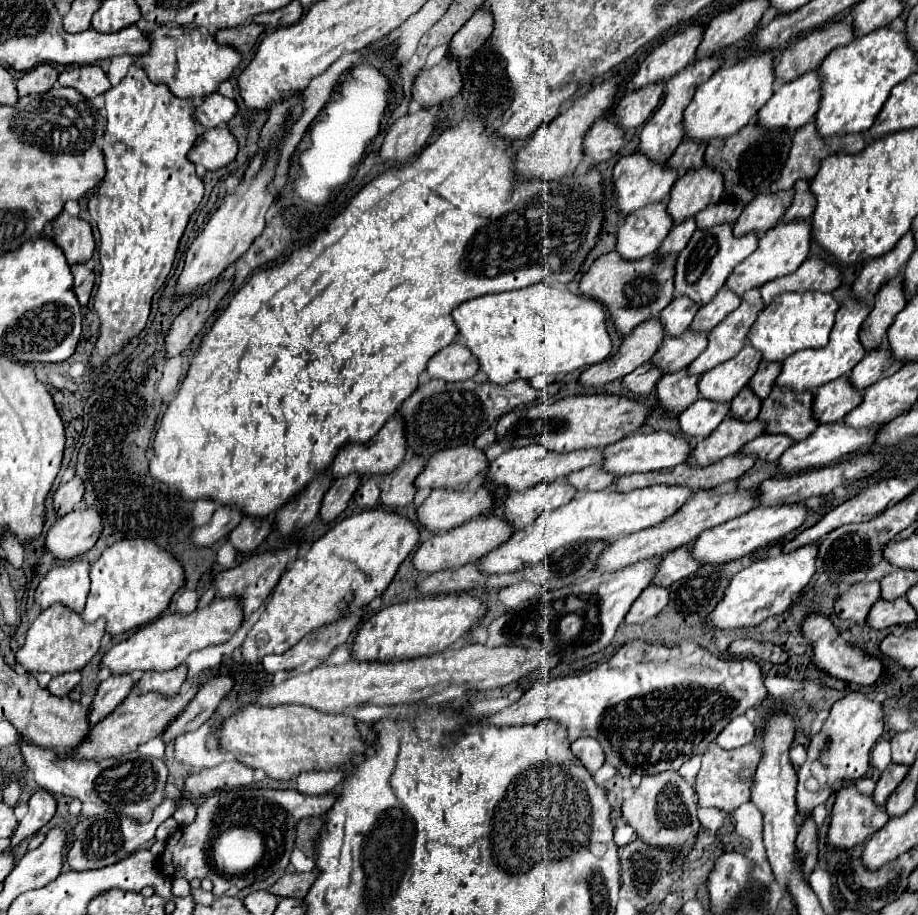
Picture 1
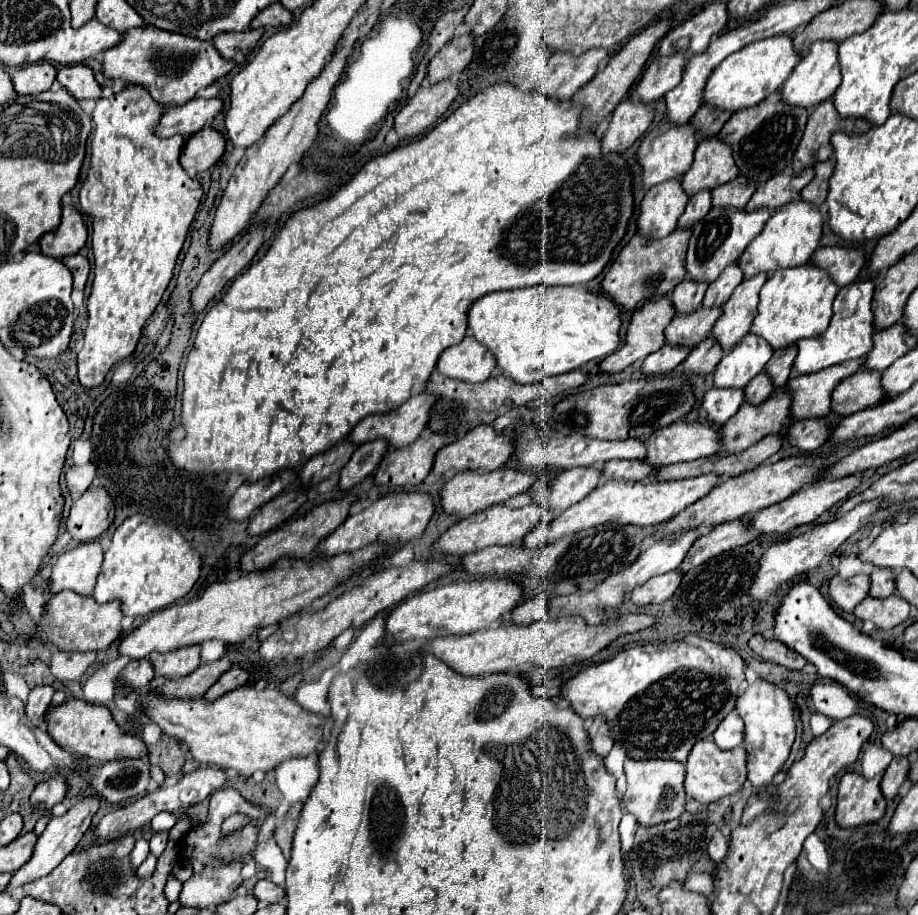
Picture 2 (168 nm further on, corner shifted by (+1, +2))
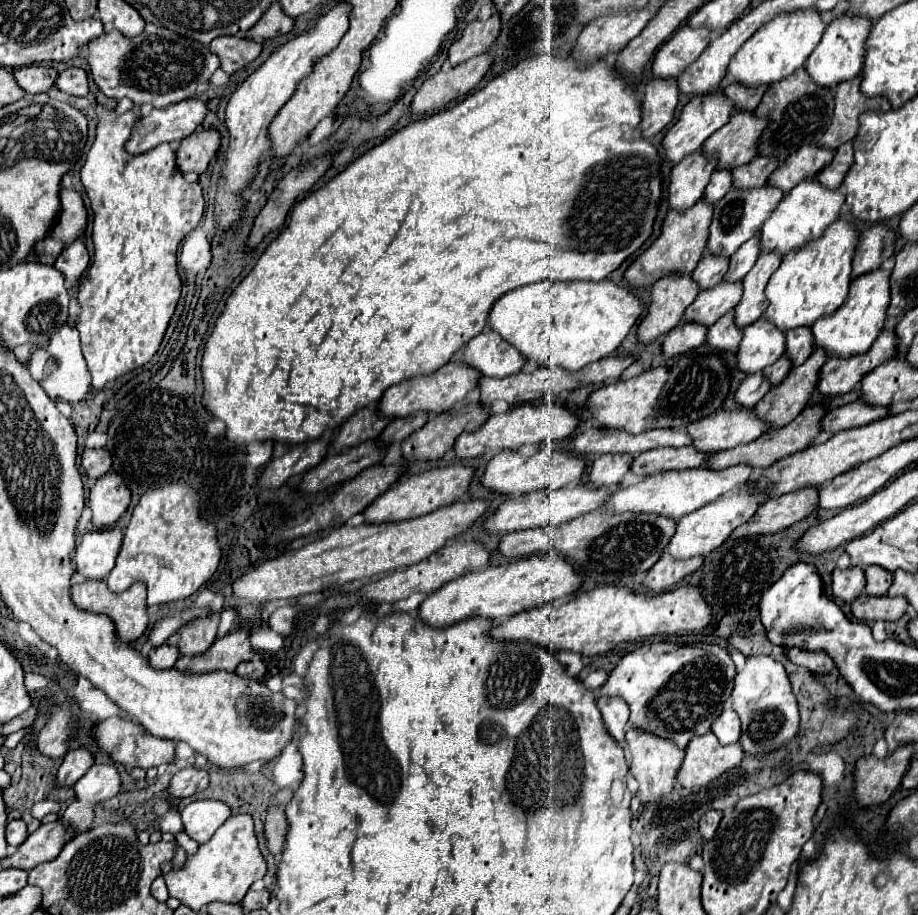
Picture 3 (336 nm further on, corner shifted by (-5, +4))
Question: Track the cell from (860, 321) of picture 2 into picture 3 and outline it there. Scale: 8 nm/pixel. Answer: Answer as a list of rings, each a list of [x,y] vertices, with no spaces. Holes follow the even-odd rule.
[[[874,270],[862,274],[860,278],[854,278],[850,282],[848,298],[840,306],[840,310],[836,310],[836,314],[830,314],[828,318],[822,318],[820,322],[816,322],[816,326],[812,326],[814,346],[822,348],[828,358],[852,358],[868,352],[868,348],[874,344],[874,340],[884,328],[888,302],[890,302],[890,282],[884,270]]]

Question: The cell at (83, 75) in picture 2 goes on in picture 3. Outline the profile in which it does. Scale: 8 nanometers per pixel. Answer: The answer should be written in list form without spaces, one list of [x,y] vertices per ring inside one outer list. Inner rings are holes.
[[[66,68],[56,80],[58,90],[72,96],[88,96],[88,74],[82,68]]]

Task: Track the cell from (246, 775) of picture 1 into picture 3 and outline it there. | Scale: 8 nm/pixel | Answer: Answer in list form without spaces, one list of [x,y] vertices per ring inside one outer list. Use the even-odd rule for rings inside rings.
[[[186,768],[180,770],[178,774],[174,774],[174,778],[170,780],[166,794],[170,798],[188,798],[194,796],[198,792],[204,792],[210,784],[208,772],[206,770],[198,770],[198,768]]]

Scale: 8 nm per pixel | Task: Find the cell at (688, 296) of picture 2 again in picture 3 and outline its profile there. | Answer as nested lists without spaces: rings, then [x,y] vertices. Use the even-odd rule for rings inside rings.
[[[704,254],[692,272],[692,280],[700,290],[710,290],[712,286],[718,286],[722,282],[726,270],[728,262],[724,262],[724,258],[708,258],[708,254]]]

